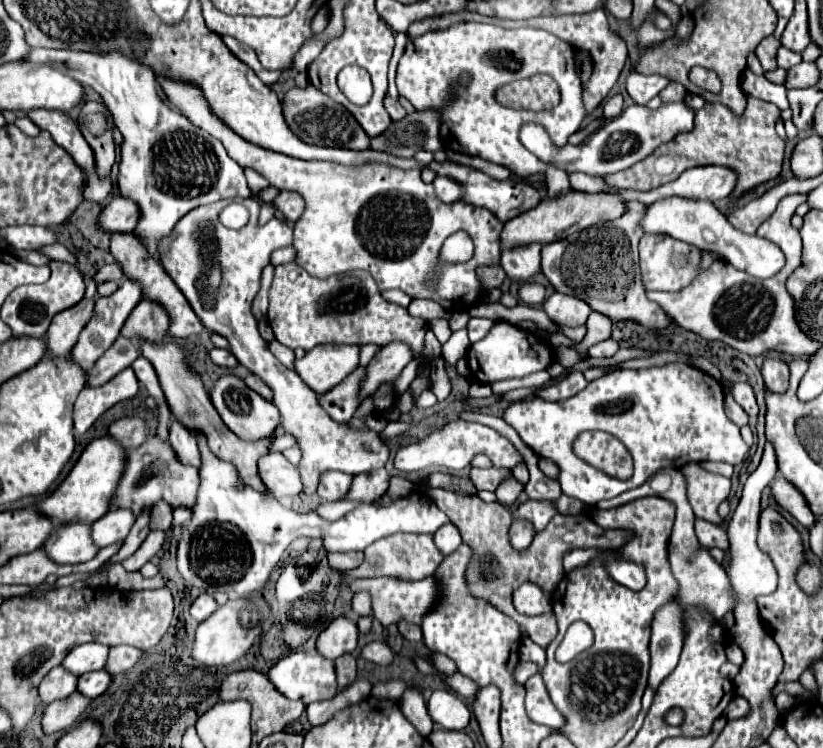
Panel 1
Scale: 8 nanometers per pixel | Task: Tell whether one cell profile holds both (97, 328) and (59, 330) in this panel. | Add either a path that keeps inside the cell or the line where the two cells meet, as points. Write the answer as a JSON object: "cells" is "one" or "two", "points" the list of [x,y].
{"cells":"two","points":[[71,354],[76,343],[78,343],[84,327],[88,325],[91,316],[94,314],[94,307],[98,297]]}

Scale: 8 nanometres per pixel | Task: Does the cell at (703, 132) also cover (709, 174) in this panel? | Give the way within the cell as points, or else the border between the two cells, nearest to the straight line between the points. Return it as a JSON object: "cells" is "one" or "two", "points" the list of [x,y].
{"cells":"two","points":[[682,174],[686,169],[693,169],[694,167],[704,165],[723,165],[730,167],[730,169],[735,169],[737,174]]}

